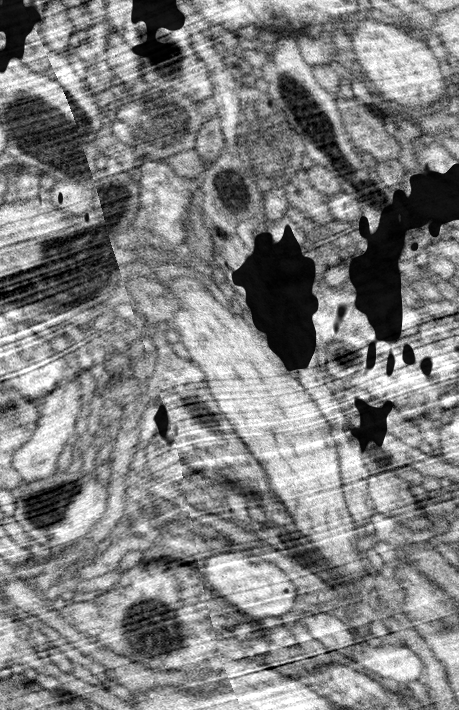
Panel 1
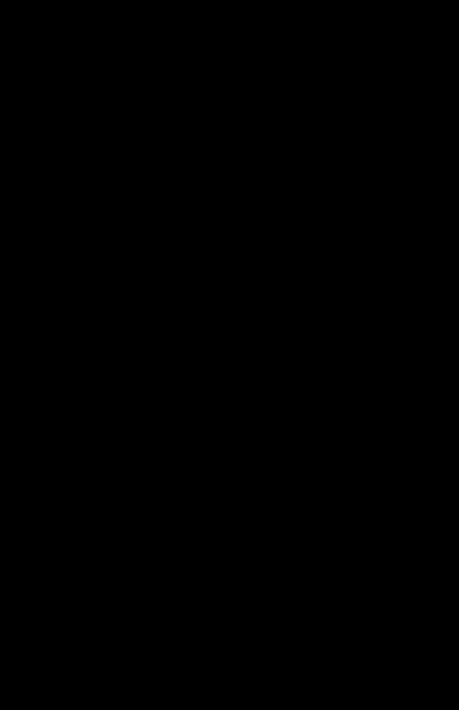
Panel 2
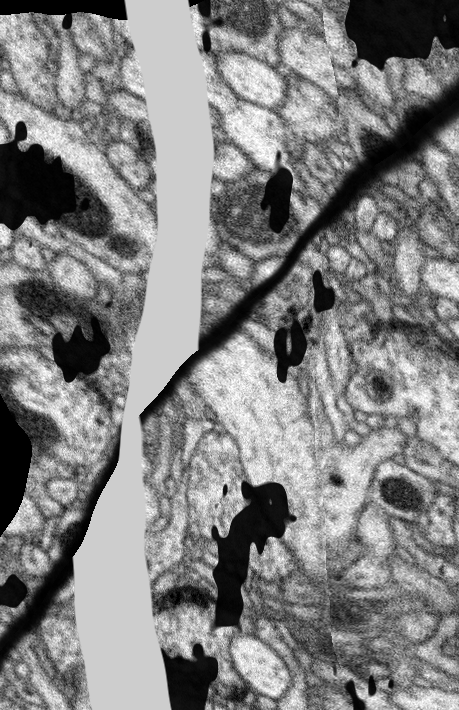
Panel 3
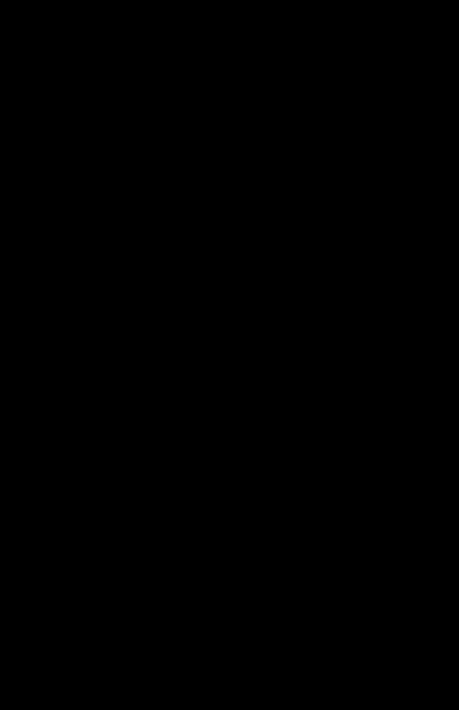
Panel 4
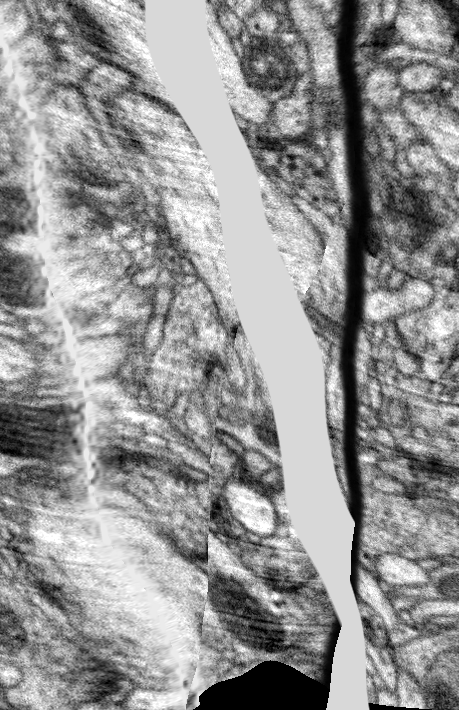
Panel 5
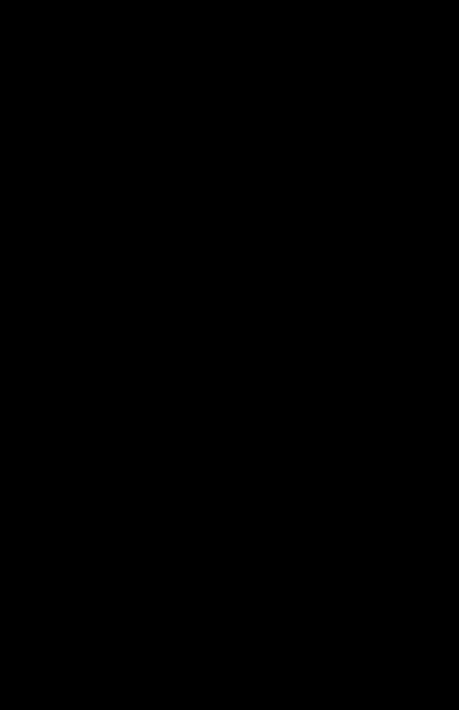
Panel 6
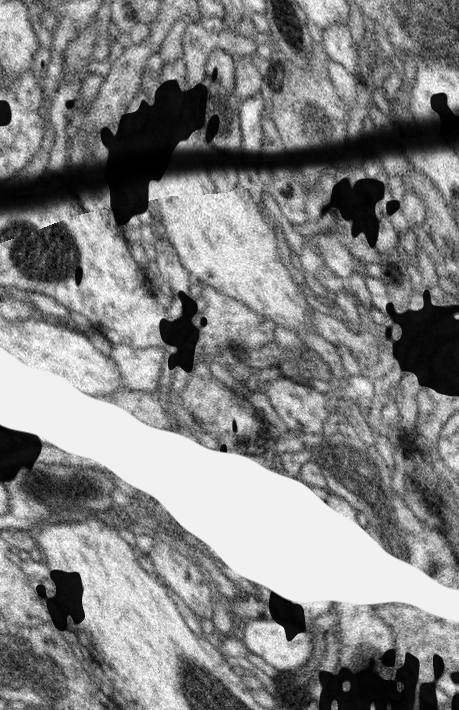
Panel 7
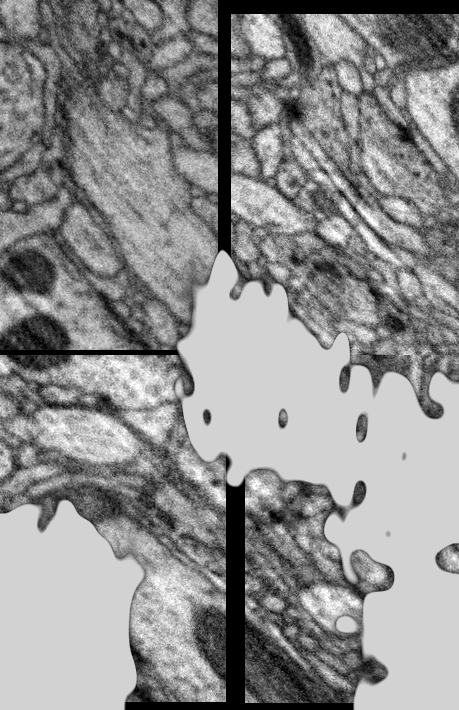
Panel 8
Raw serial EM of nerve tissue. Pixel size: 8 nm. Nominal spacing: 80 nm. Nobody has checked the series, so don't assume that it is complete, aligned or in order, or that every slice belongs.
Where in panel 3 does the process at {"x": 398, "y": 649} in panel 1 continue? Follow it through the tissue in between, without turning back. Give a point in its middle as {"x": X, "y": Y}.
{"x": 430, "y": 704}

